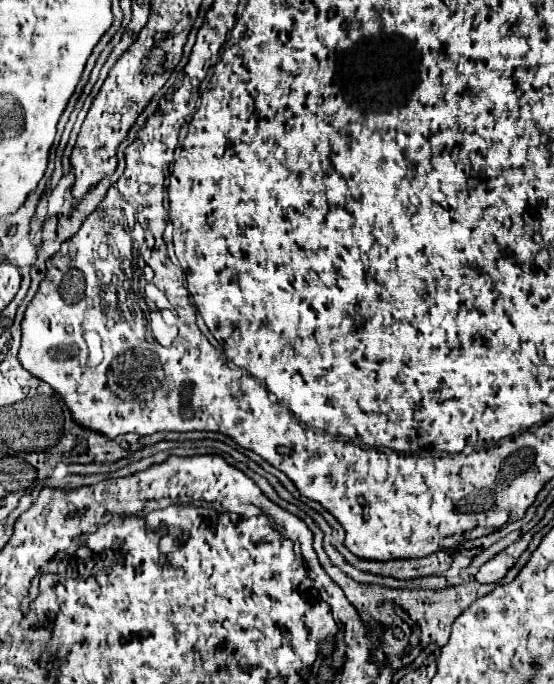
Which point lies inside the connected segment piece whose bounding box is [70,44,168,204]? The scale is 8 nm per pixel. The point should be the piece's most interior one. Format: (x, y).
(115, 109)

